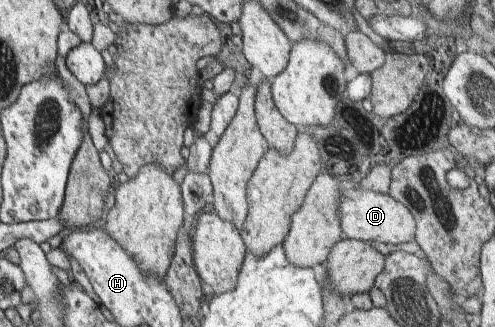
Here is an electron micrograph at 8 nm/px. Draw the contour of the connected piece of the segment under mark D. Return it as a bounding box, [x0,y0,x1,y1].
[339,182,416,244]

